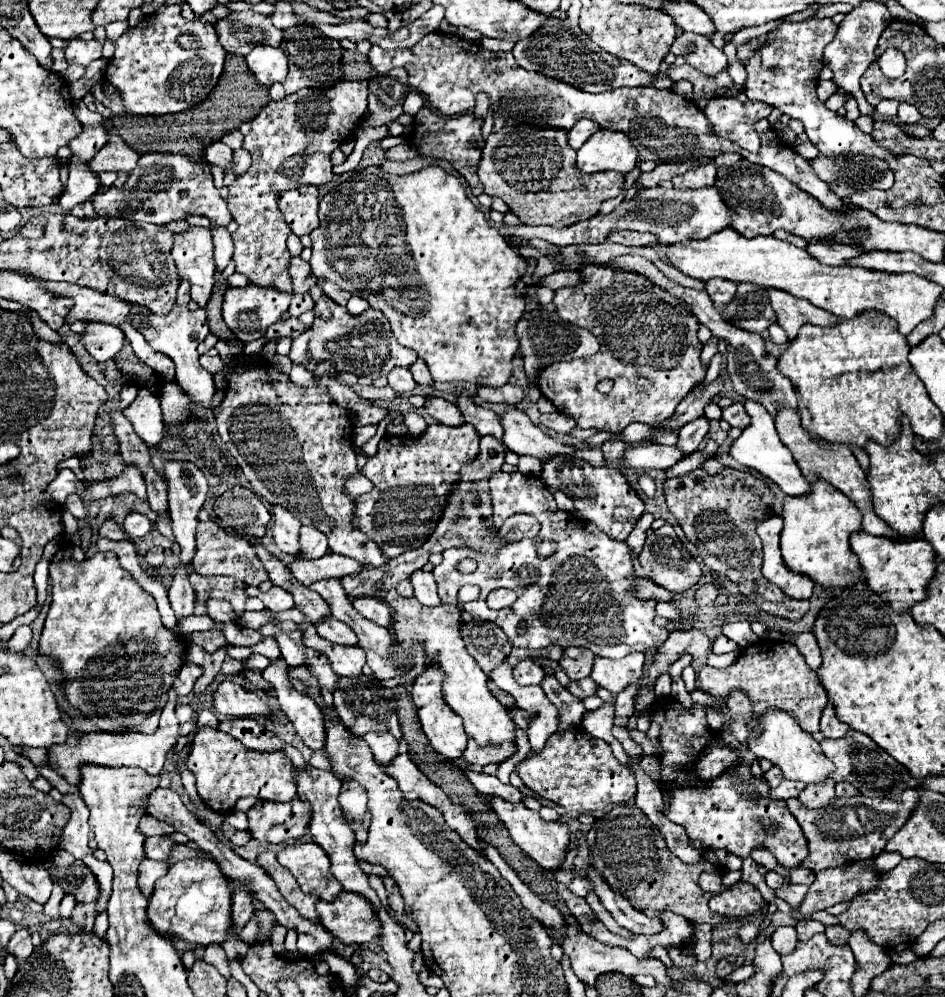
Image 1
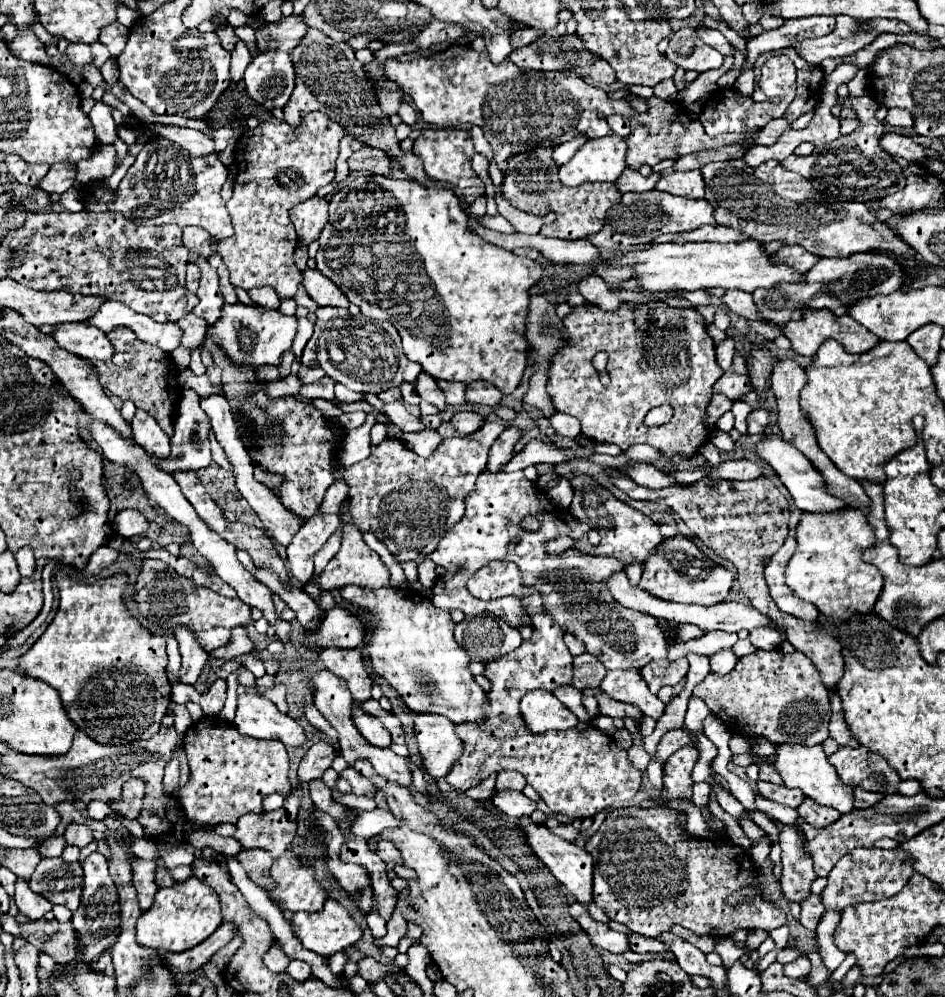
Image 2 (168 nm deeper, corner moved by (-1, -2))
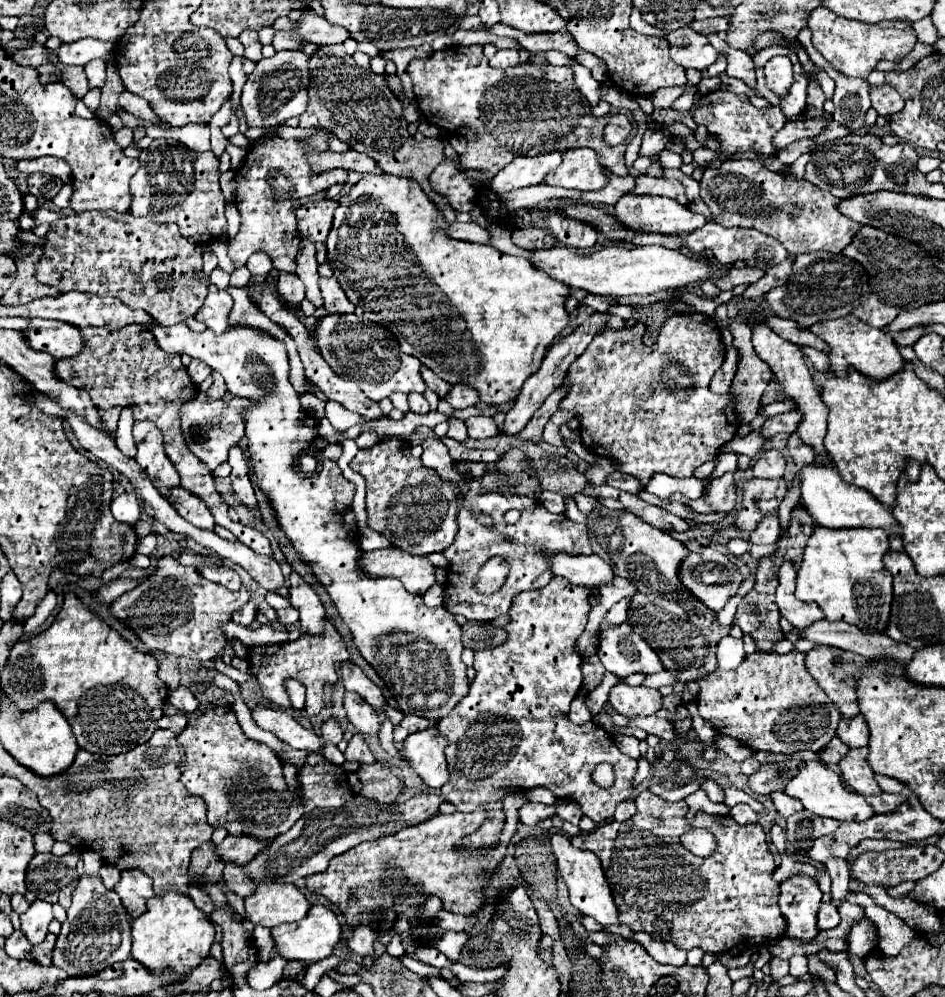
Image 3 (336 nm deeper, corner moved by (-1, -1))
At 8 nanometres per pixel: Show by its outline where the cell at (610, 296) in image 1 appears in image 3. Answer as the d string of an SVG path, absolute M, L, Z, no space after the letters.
M677 313L667 317L651 345L643 339L643 323L619 331L607 329L601 337L595 337L585 353L569 367L569 377L565 377L565 381L573 381L573 385L569 387L569 397L561 403L561 409L577 411L581 415L579 431L583 445L593 455L619 463L619 471L639 479L643 487L653 473L665 473L677 479L693 477L693 471L711 461L719 449L737 435L741 425L735 413L733 393L717 395L709 391L709 381L723 365L725 355L725 345L723 341L719 345L719 335L713 317L703 313Z

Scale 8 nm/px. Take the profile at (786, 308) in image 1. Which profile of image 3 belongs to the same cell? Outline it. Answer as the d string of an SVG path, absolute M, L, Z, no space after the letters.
M853 315L815 323L809 327L809 331L815 333L817 337L821 337L831 347L831 353L829 353L831 371L837 377L847 377L849 369L857 369L861 375L865 375L869 379L873 377L873 381L885 381L887 377L899 373L905 367L905 359L899 355L899 349L893 343L891 335L887 335L879 329L873 329L871 325L865 325L863 321L857 321L857 317L853 317Z

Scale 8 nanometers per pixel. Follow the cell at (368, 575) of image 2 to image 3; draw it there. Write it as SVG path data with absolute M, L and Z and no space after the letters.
M393 545L377 551L367 551L361 557L361 567L373 577L397 577L409 593L423 595L435 581L435 567L427 557L413 557Z

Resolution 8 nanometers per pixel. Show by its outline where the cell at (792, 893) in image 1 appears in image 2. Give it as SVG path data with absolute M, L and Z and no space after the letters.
M809 894L809 898L805 898L801 902L801 918L799 918L799 922L805 928L815 930L819 920L821 920L821 916L823 916L823 912L825 912L825 908L821 906L821 898L817 894Z

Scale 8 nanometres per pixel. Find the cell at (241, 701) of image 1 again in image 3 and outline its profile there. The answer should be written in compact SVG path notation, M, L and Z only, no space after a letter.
M259 705L253 711L253 719L257 721L257 725L261 729L267 729L271 733L275 733L283 743L291 745L293 749L303 749L303 751L321 751L323 743L321 737L315 735L313 731L305 729L303 725L299 725L287 711L279 709L267 709L263 705Z

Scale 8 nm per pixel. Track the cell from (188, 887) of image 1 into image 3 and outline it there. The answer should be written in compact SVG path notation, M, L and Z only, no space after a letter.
M165 893L161 897L155 895L147 901L147 911L131 923L131 957L155 975L171 971L177 977L175 981L185 981L189 973L209 957L213 937L215 925L199 913L191 897L177 893Z

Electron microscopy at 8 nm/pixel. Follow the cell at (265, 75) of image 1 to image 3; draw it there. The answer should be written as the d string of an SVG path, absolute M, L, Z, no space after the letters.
M277 51L271 59L261 59L247 77L241 97L241 109L249 127L283 125L289 117L297 117L307 109L309 89L309 57L301 51Z

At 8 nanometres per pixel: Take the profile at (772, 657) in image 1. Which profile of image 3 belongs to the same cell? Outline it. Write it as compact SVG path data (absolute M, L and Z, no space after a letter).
M791 651L787 655L753 653L745 657L743 663L733 671L713 671L699 683L697 705L701 717L711 721L717 733L743 741L755 751L769 751L781 755L791 755L797 751L821 751L835 737L841 719L835 705L805 669L805 653L799 651Z

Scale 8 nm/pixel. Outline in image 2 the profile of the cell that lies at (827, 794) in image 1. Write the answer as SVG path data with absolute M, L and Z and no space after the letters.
M805 798L801 802L801 806L797 808L799 816L805 818L809 824L817 826L817 828L823 828L823 826L829 826L833 824L841 814L831 808L831 806L821 806L819 802L813 802L813 798Z

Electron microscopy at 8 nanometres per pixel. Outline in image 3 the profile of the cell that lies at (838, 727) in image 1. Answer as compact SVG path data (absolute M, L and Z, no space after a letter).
M853 717L853 719L841 719L837 727L837 737L847 743L851 749L853 747L865 747L869 741L869 727L863 721L863 717Z

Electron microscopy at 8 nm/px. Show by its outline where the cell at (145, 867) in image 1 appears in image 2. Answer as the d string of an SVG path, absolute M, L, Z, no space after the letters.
M135 860L133 864L133 886L137 888L139 906L143 912L149 910L149 906L153 904L153 896L159 890L155 884L155 872L157 872L155 862Z

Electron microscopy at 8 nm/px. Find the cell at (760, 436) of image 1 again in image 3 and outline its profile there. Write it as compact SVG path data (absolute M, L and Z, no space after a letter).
M805 465L801 471L801 501L813 519L821 527L829 529L851 529L851 527L879 527L885 529L891 537L901 537L903 531L893 517L893 511L881 505L867 489L851 485L841 479L837 469L825 465Z

